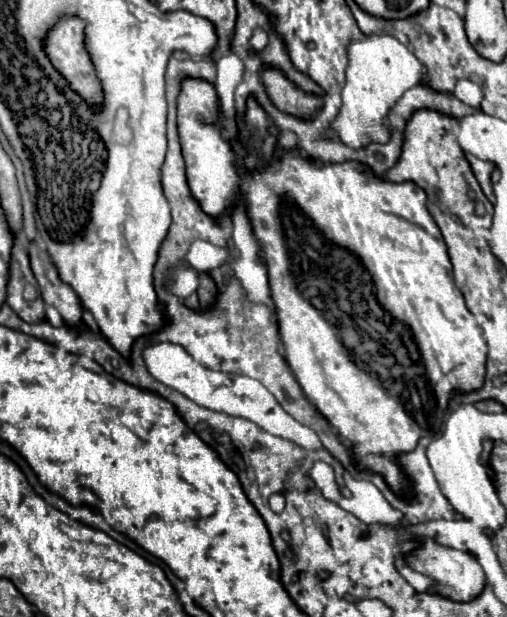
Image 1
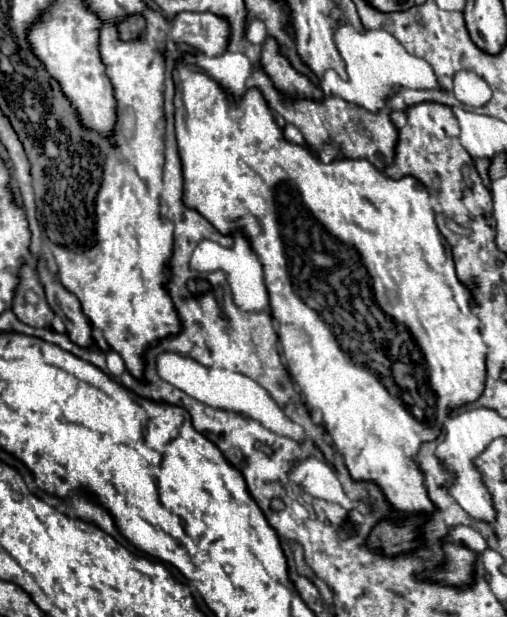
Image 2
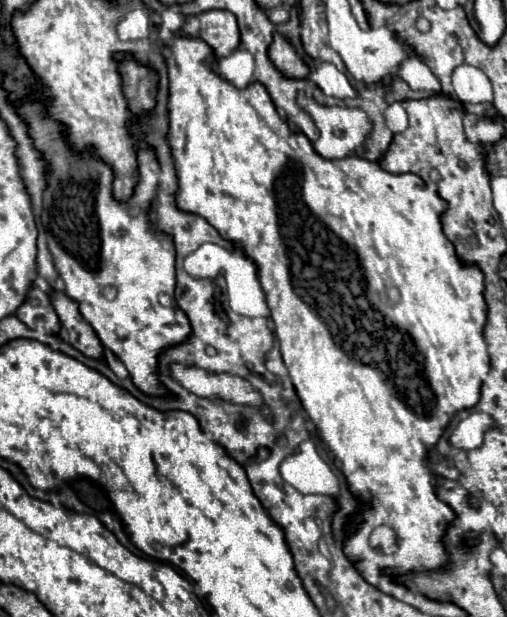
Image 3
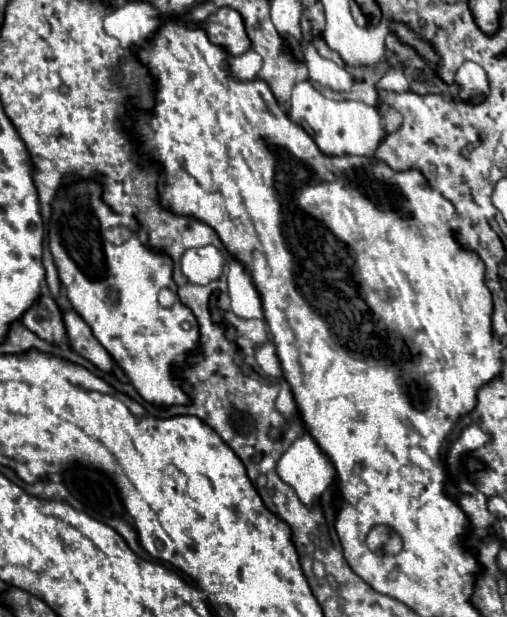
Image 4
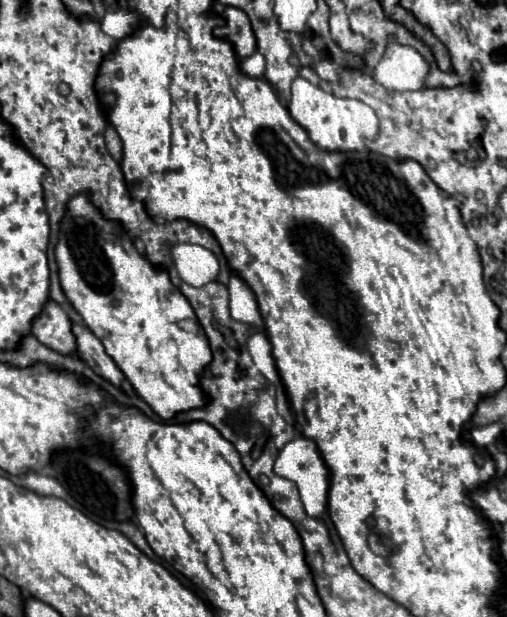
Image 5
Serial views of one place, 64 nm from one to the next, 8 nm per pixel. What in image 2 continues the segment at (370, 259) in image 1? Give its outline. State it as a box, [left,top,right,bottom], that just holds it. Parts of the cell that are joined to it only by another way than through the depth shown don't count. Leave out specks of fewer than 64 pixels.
[174,60,488,558]

